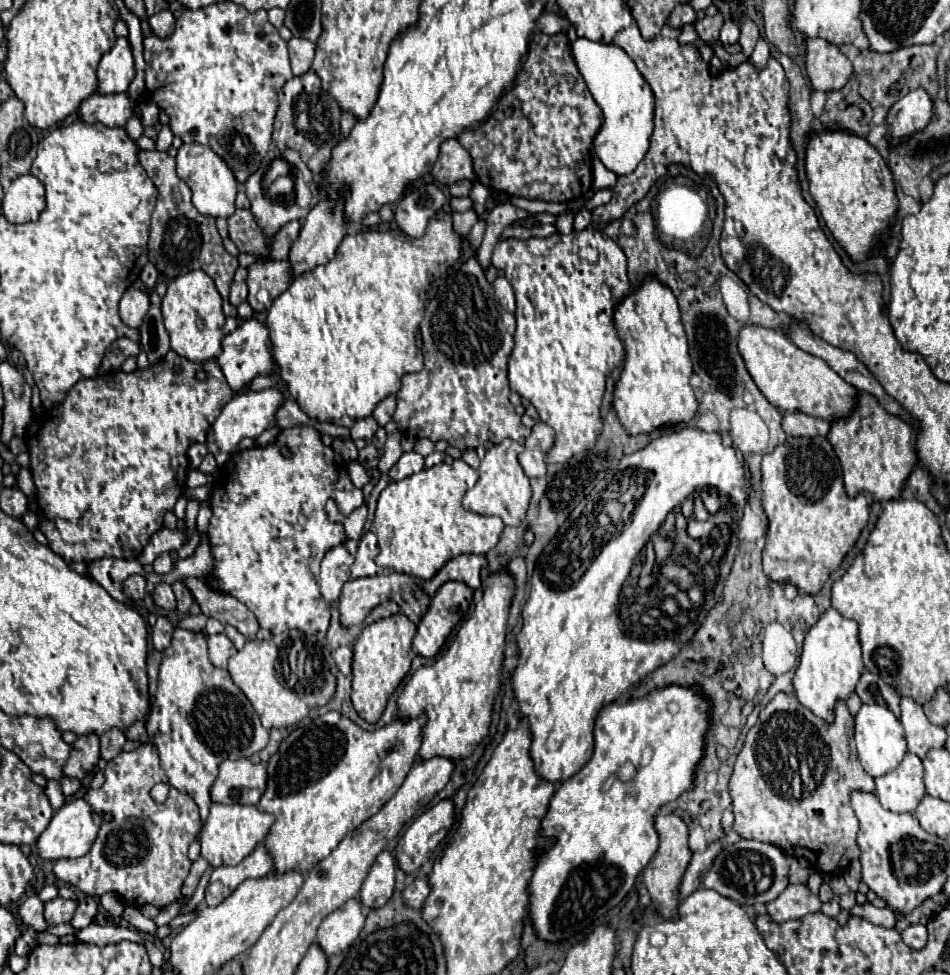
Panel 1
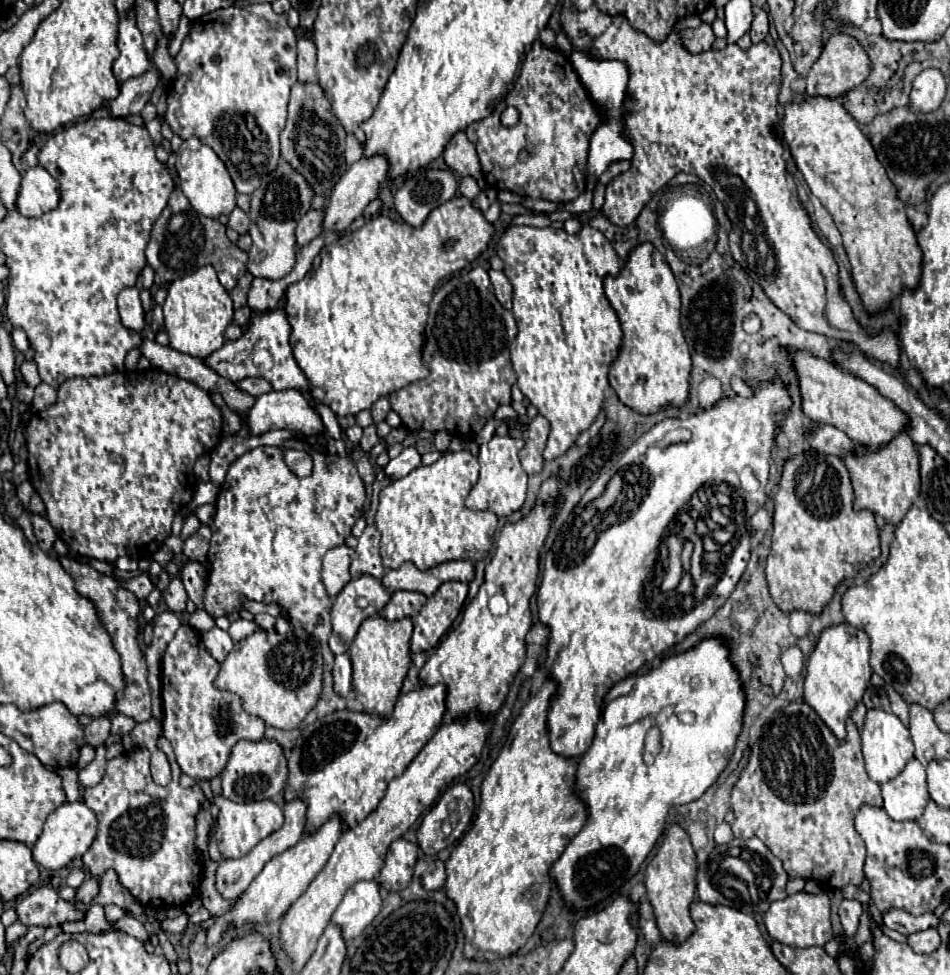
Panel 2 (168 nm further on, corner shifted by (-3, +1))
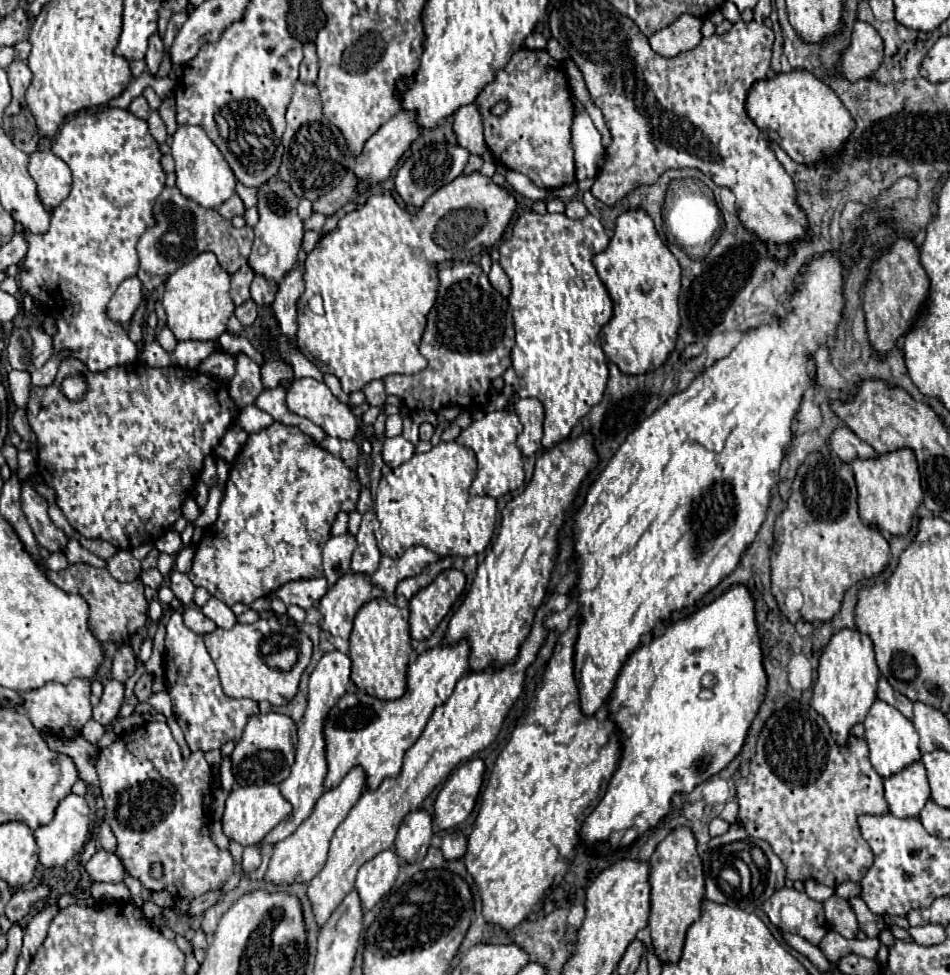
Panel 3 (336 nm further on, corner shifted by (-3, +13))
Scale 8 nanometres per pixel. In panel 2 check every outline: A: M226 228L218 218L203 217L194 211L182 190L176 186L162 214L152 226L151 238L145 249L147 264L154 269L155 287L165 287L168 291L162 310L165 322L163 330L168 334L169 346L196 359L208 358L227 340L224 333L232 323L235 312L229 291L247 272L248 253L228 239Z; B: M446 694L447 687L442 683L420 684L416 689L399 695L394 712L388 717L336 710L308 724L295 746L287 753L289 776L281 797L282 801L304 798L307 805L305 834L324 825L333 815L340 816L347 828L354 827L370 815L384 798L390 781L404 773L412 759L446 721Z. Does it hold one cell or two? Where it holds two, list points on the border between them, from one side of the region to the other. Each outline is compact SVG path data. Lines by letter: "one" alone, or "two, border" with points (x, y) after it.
A: two, border (167, 288), (176, 278), (209, 264), (215, 270), (219, 283), (228, 292)
B: one

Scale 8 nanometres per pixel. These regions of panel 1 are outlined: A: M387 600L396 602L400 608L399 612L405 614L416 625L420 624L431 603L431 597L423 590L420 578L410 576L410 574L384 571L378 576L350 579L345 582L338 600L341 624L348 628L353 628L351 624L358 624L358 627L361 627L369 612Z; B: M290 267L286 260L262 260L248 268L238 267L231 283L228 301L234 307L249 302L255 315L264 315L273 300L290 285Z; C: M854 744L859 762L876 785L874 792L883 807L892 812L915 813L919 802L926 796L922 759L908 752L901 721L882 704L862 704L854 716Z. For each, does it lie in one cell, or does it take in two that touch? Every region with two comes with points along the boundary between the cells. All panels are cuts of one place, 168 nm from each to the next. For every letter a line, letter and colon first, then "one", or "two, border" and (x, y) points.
A: one
B: two, border (246, 269), (246, 284), (247, 299)
C: two, border (907, 750), (893, 769), (873, 778)

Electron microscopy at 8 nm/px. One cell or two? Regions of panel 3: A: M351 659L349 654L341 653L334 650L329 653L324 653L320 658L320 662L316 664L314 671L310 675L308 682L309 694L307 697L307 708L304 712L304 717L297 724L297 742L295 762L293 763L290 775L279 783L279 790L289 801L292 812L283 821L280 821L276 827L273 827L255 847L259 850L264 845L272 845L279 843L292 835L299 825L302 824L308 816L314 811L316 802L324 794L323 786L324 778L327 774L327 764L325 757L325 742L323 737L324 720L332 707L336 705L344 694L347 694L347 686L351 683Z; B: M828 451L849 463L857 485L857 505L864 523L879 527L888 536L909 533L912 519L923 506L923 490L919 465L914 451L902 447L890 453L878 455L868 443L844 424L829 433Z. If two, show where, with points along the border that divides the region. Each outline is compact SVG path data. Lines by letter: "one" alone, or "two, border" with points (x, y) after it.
A: one
B: two, border (877, 454), (875, 457), (870, 458), (854, 458), (849, 464)

